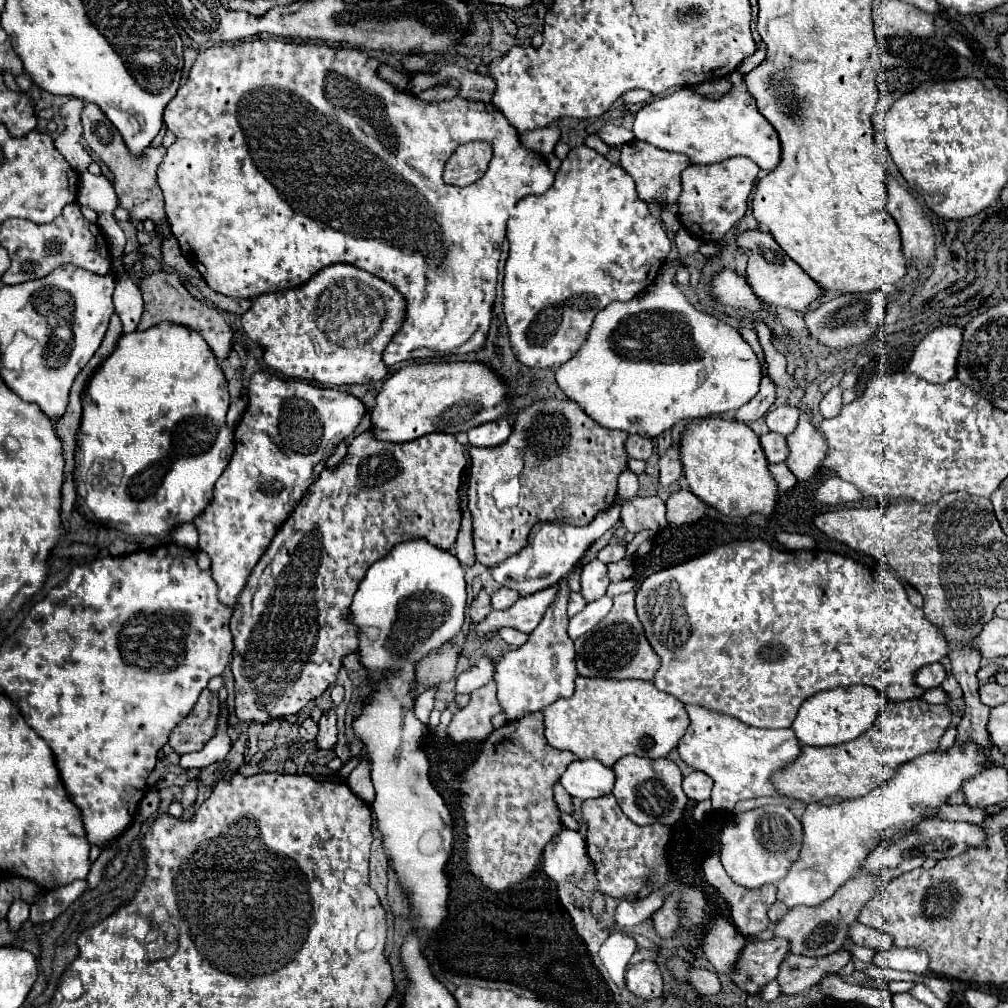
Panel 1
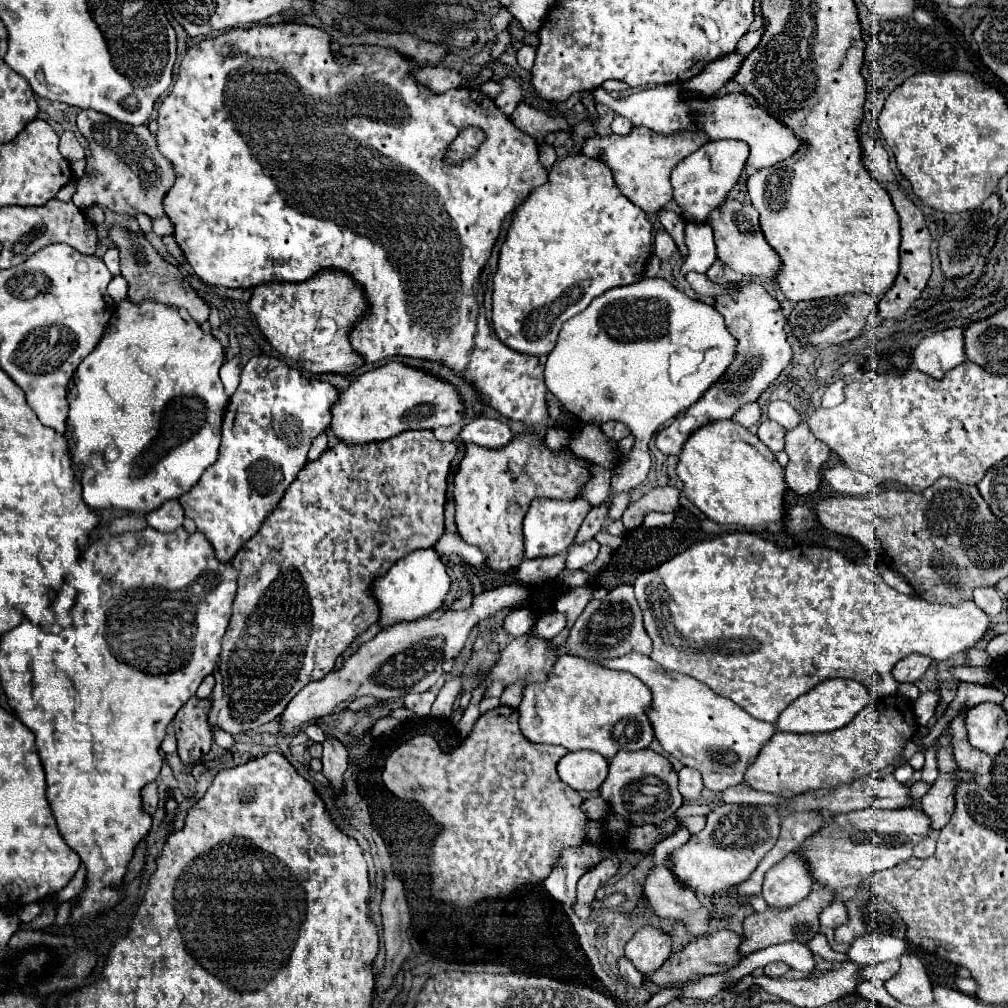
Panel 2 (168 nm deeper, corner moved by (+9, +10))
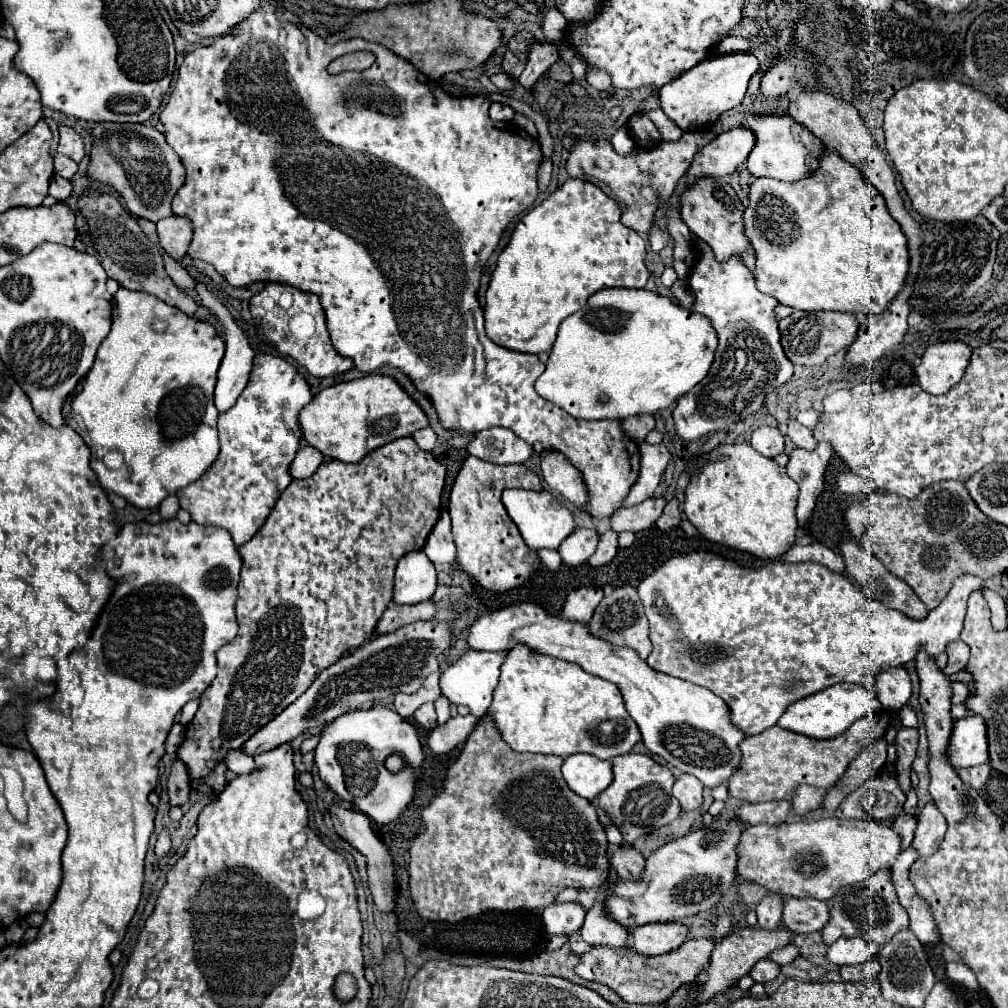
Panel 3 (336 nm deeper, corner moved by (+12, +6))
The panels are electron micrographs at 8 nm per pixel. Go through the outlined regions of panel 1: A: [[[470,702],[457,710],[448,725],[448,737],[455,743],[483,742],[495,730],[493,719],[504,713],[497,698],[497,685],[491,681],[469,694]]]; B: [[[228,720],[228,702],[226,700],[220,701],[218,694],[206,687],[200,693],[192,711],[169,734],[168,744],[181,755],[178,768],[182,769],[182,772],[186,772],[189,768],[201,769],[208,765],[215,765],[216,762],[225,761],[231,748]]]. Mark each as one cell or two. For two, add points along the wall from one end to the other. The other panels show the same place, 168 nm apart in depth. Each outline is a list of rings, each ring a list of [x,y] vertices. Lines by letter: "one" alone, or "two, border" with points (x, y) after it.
A: one
B: two, border (221, 701), (218, 704), (216, 728), (213, 736), (199, 750), (186, 752), (181, 755)

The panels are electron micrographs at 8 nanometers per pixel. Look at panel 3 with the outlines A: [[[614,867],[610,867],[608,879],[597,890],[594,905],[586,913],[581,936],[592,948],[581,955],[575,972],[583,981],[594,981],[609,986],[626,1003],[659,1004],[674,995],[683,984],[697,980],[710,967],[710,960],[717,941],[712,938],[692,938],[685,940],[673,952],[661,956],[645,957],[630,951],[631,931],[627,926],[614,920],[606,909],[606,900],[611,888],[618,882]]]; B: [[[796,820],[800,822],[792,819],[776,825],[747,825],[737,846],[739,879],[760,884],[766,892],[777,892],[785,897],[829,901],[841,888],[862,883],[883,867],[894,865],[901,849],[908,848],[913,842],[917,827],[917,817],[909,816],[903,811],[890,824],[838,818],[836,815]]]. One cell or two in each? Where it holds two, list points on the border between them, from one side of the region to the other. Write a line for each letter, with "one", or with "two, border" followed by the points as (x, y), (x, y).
A: two, border (592, 947), (594, 945), (610, 948), (628, 947)
B: two, border (890, 823), (901, 837), (901, 848)

